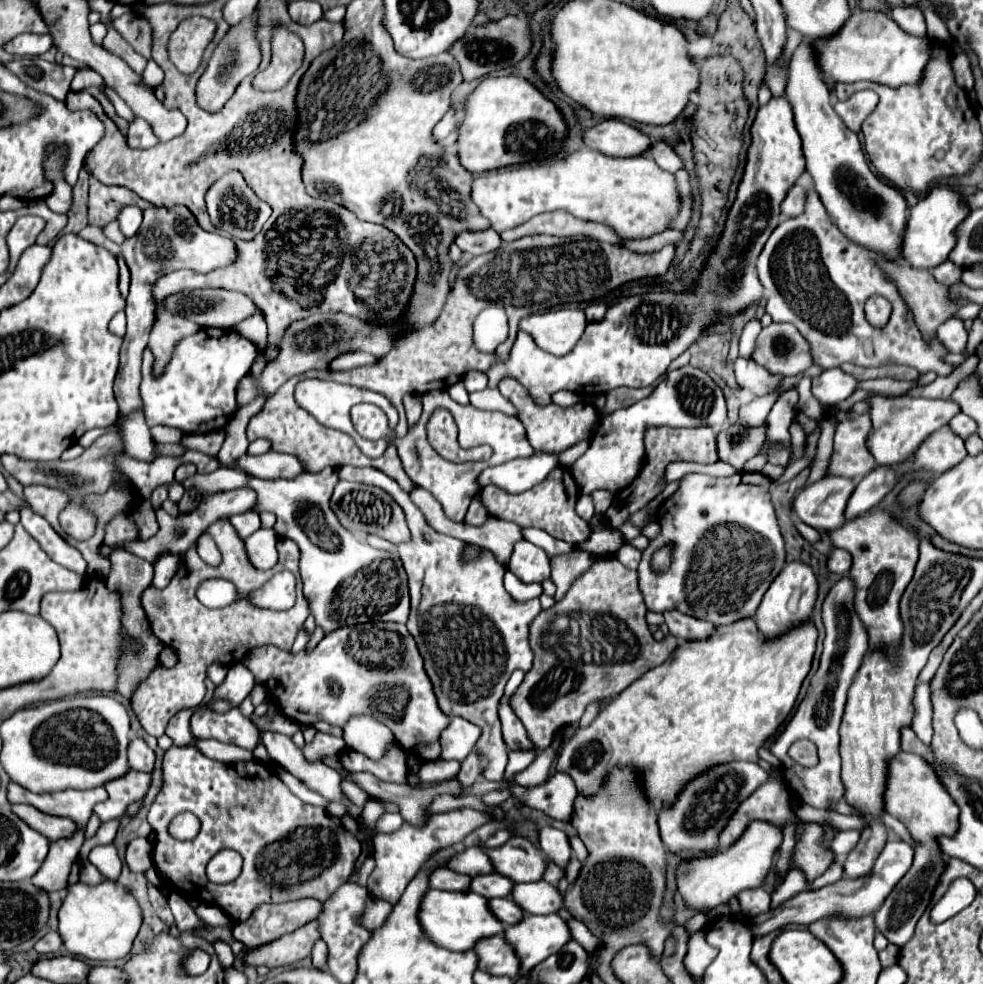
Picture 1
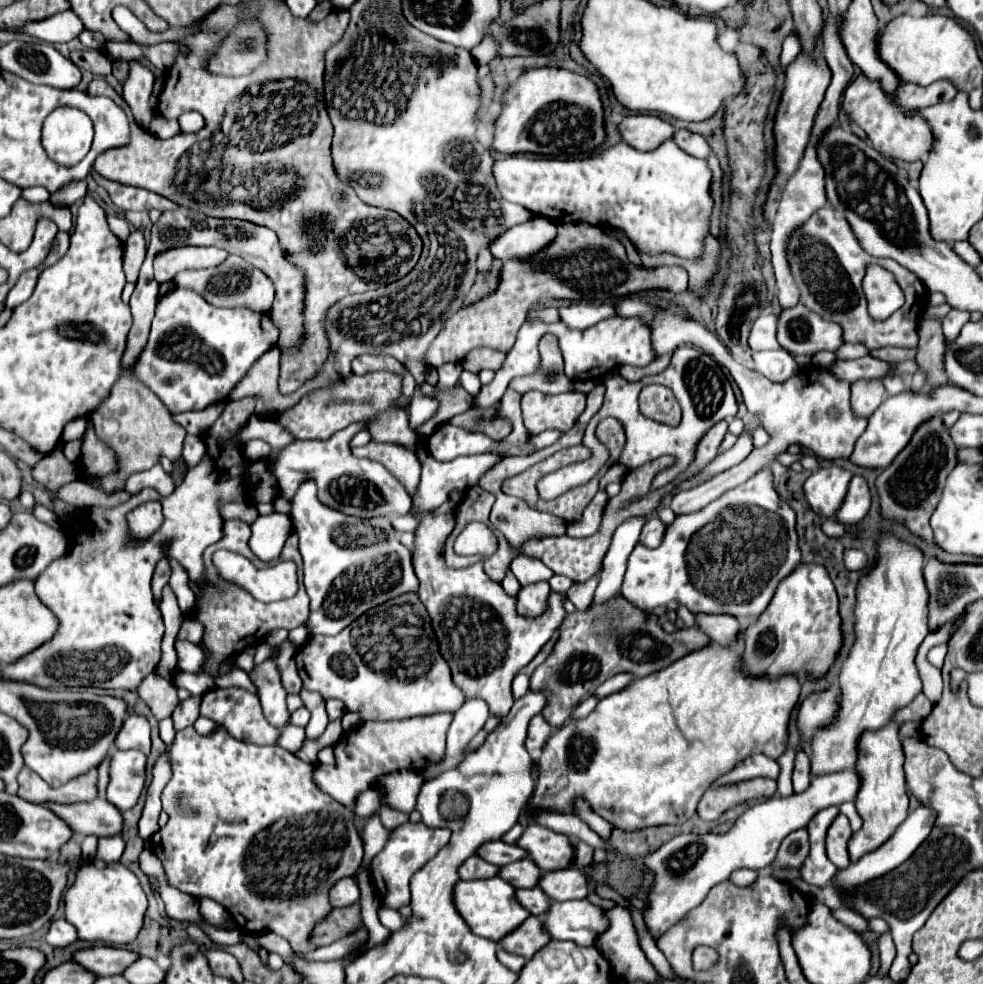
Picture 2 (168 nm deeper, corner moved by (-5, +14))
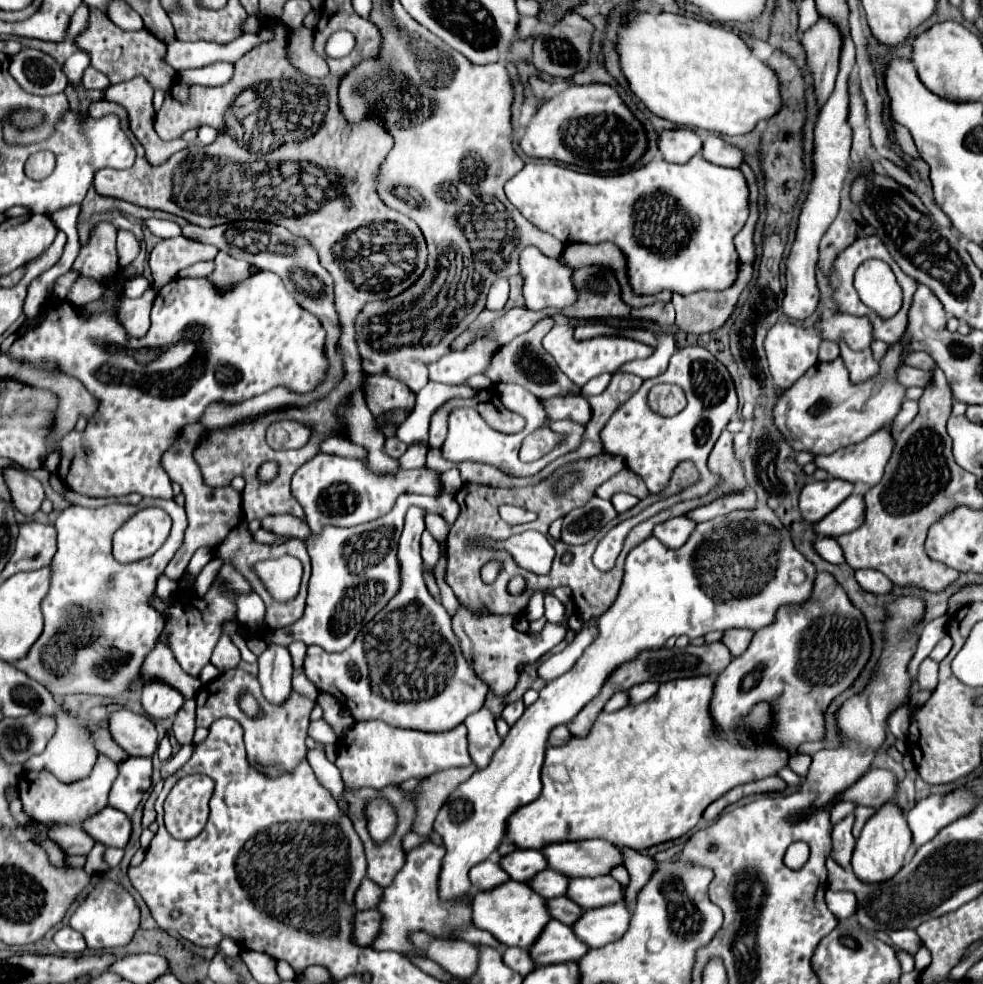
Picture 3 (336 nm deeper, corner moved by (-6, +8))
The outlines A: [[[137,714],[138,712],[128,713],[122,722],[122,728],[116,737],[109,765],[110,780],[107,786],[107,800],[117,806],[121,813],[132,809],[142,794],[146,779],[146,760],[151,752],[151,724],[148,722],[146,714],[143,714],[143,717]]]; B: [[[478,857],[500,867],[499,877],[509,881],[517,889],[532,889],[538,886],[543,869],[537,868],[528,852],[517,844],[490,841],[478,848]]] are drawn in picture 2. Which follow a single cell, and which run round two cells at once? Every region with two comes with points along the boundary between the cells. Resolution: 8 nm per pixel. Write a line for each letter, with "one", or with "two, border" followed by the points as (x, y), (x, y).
A: two, border (114, 749), (138, 749), (146, 756)
B: two, border (528, 858), (515, 860), (500, 868)

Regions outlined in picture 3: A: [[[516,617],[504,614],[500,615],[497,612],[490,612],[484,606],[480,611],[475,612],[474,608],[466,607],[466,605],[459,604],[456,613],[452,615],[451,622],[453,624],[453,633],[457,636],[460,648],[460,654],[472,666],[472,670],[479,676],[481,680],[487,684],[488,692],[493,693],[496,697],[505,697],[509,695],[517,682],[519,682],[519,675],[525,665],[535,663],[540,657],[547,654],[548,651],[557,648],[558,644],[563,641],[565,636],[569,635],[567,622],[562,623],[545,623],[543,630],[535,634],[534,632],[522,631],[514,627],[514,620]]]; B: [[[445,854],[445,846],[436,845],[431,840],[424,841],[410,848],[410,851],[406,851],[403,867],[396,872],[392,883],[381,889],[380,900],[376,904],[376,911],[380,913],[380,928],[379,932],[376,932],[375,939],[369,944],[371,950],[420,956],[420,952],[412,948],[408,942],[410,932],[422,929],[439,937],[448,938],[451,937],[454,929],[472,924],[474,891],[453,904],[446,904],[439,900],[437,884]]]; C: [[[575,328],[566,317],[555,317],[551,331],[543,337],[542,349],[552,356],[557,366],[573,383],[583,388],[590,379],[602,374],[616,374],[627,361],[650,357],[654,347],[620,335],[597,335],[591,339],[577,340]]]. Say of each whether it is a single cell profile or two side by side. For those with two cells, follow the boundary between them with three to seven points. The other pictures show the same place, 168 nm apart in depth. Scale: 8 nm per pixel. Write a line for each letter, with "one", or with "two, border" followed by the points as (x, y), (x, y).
A: one
B: one
C: one

